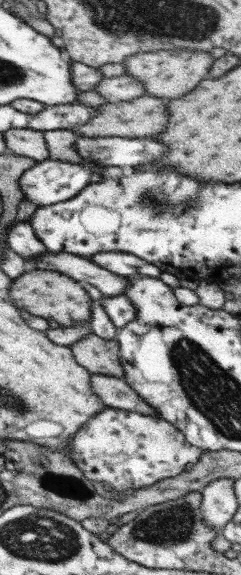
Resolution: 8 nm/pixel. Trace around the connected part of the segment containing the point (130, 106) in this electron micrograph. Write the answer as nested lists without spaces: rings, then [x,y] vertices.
[[[144,95],[135,97],[130,101],[113,104],[107,102],[98,105],[95,116],[91,117],[85,124],[80,124],[71,131],[76,135],[83,135],[85,138],[93,137],[127,137],[142,138],[152,137],[154,134],[162,131],[168,123],[166,99]]]

